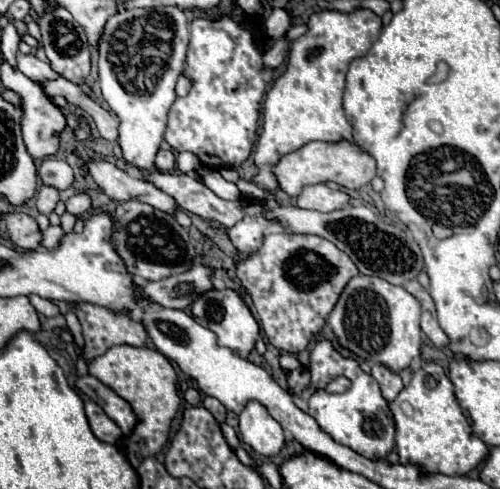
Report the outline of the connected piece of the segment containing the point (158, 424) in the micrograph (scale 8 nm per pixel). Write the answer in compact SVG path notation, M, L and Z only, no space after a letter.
M113 346L103 356L89 364L89 374L99 378L105 386L109 386L123 400L127 400L133 408L137 424L129 436L121 436L117 440L117 448L125 454L129 464L137 468L143 458L157 456L169 440L171 420L179 410L179 396L175 386L177 374L171 362L161 352L151 348Z

